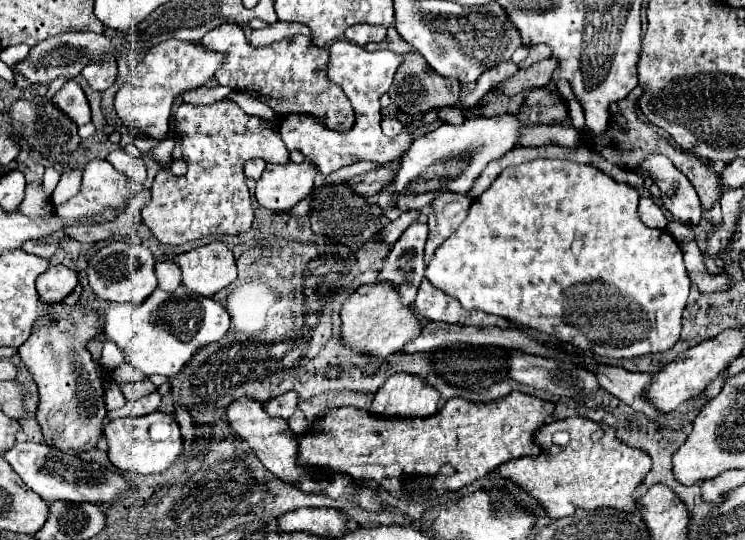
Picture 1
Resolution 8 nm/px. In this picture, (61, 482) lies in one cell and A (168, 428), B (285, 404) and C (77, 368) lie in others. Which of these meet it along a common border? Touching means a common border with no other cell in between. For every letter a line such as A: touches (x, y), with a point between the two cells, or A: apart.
A: touches (116, 469)
B: apart
C: touches (61, 449)

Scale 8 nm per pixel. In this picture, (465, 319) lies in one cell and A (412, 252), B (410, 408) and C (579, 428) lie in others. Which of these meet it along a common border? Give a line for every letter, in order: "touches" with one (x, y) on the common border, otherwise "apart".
A: touches (417, 291)
B: apart
C: apart

